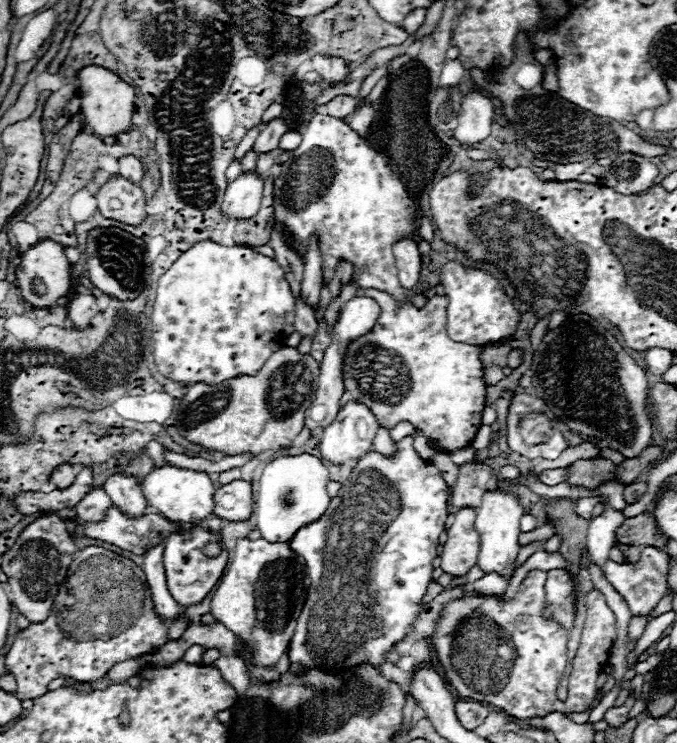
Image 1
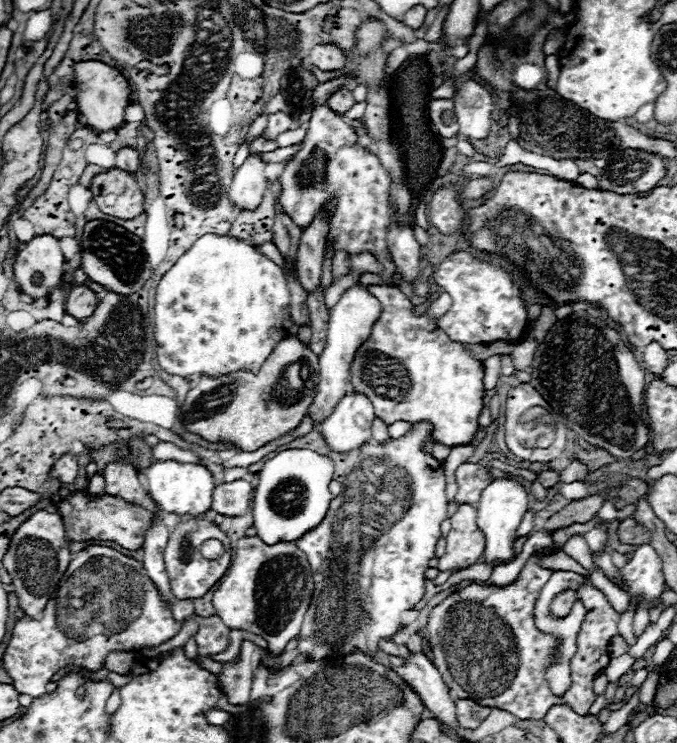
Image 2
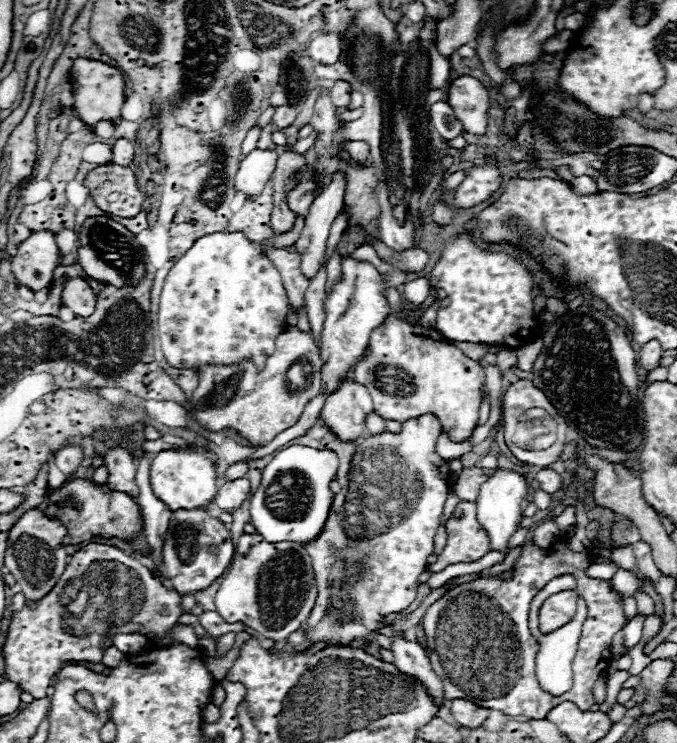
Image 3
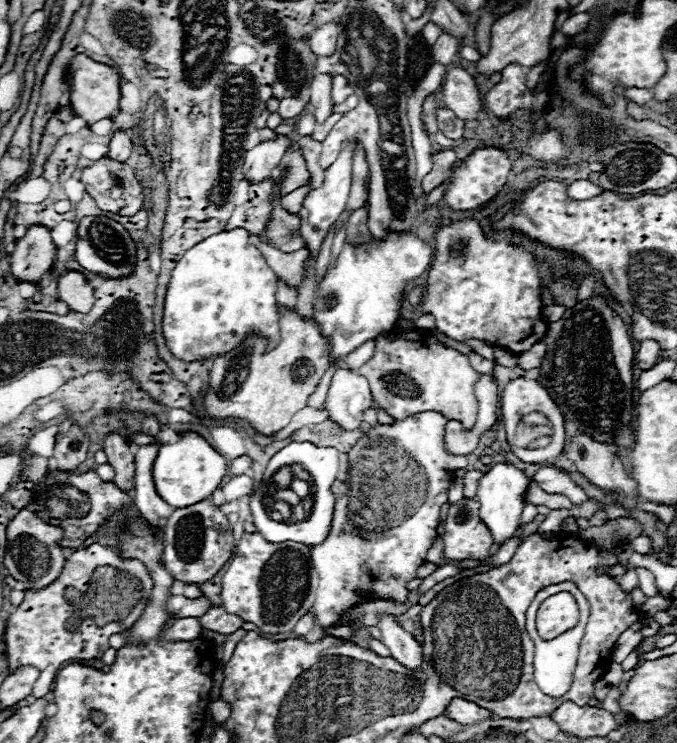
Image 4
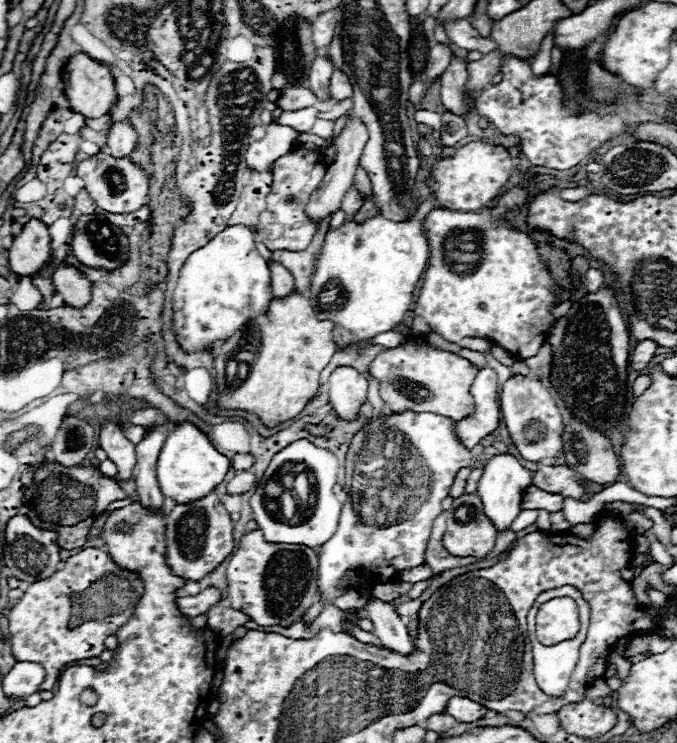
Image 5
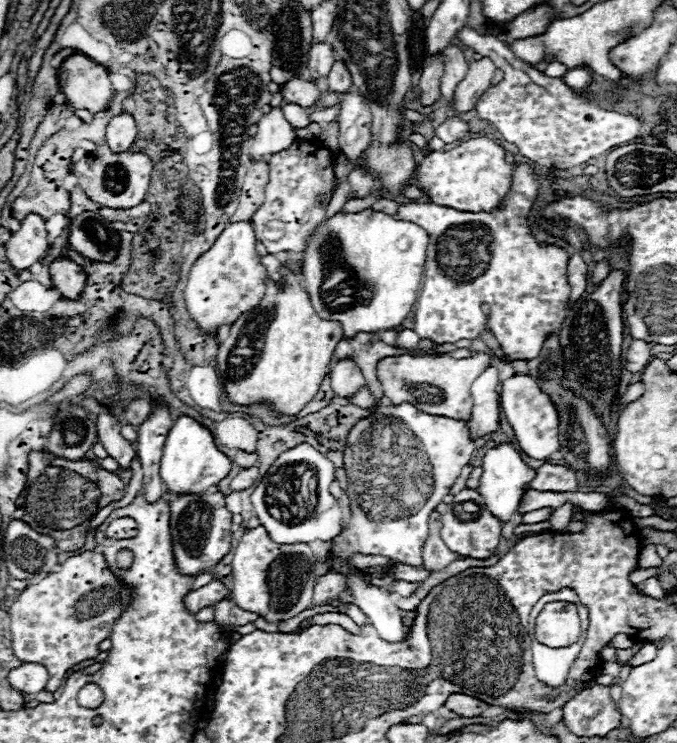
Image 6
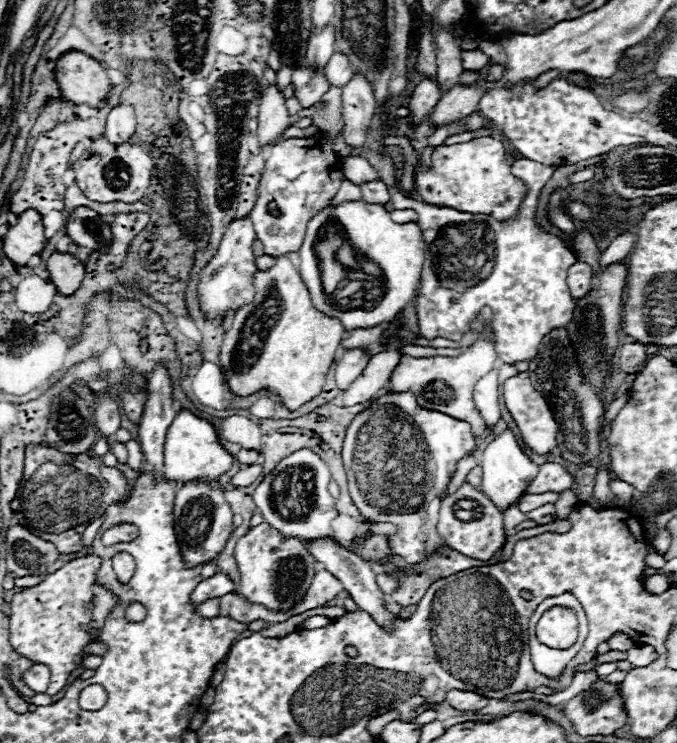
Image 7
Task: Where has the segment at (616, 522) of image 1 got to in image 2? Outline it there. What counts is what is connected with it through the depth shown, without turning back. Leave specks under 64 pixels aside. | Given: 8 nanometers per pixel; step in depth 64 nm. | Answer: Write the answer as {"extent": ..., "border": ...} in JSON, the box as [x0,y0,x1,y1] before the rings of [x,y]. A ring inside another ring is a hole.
{"extent":[584,528,608,554],"border":[[[592,528],[590,532],[584,534],[584,538],[586,538],[590,550],[596,554],[596,552],[600,552],[600,550],[606,548],[606,538],[608,538],[608,534],[606,534],[604,528]]]}

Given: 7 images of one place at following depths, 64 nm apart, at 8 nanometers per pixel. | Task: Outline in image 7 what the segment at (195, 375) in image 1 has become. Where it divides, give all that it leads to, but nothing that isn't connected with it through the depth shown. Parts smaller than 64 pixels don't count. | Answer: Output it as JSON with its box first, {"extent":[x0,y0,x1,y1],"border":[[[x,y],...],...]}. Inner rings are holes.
{"extent":[198,216,258,316],"border":[[[250,216],[232,220],[228,224],[228,230],[226,230],[222,244],[218,248],[218,254],[202,270],[200,280],[198,280],[200,304],[208,316],[226,316],[230,310],[238,310],[240,306],[254,300],[252,274],[258,270],[254,264],[254,254],[252,254],[252,242],[254,240],[256,240],[256,234],[254,234]]]}

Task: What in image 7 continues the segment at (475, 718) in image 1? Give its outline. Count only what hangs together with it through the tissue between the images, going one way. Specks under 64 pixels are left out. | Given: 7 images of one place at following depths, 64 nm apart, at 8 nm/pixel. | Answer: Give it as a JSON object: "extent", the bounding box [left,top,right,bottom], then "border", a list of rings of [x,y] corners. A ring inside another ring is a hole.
{"extent":[446,690,490,710],"border":[[[450,690],[450,692],[446,692],[446,702],[456,710],[482,710],[484,706],[488,706],[490,700],[476,692]]]}

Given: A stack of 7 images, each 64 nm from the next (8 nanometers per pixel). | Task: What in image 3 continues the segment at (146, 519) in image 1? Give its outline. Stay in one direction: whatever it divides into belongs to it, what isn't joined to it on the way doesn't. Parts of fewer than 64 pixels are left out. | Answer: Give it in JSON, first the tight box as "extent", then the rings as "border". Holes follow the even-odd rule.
{"extent":[48,478,142,546],"border":[[[72,478],[72,480],[66,480],[55,493],[49,493],[49,498],[55,508],[48,509],[50,514],[48,516],[62,520],[62,524],[66,526],[64,546],[86,542],[92,536],[102,536],[102,538],[118,536],[118,538],[130,542],[136,538],[136,532],[140,532],[140,526],[142,526],[140,508],[134,502],[134,498],[112,490],[108,484],[98,486],[88,478]],[[67,496],[70,497],[67,498]],[[124,496],[126,496],[126,502],[124,502]],[[67,501],[78,502],[78,505],[74,508],[65,508]]]}

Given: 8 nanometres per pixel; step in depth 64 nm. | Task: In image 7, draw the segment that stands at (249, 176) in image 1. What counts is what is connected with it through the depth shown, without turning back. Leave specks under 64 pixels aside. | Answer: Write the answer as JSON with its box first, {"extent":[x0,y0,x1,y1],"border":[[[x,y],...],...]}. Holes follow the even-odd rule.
{"extent":[258,86,290,148],"border":[[[268,86],[260,98],[258,110],[258,142],[260,148],[276,144],[282,138],[282,132],[288,128],[290,116],[286,110],[284,92],[278,86]]]}

